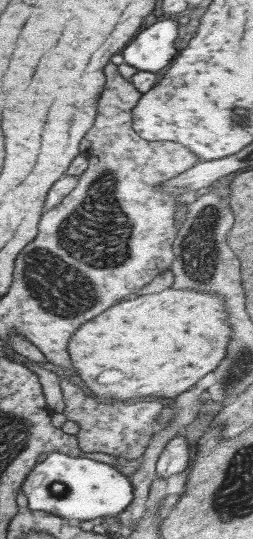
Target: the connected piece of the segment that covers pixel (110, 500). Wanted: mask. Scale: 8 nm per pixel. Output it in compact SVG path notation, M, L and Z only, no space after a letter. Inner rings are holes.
M50 452L27 473L20 488L26 496L26 509L48 512L77 523L123 512L131 502L130 478L115 467L89 458Z

